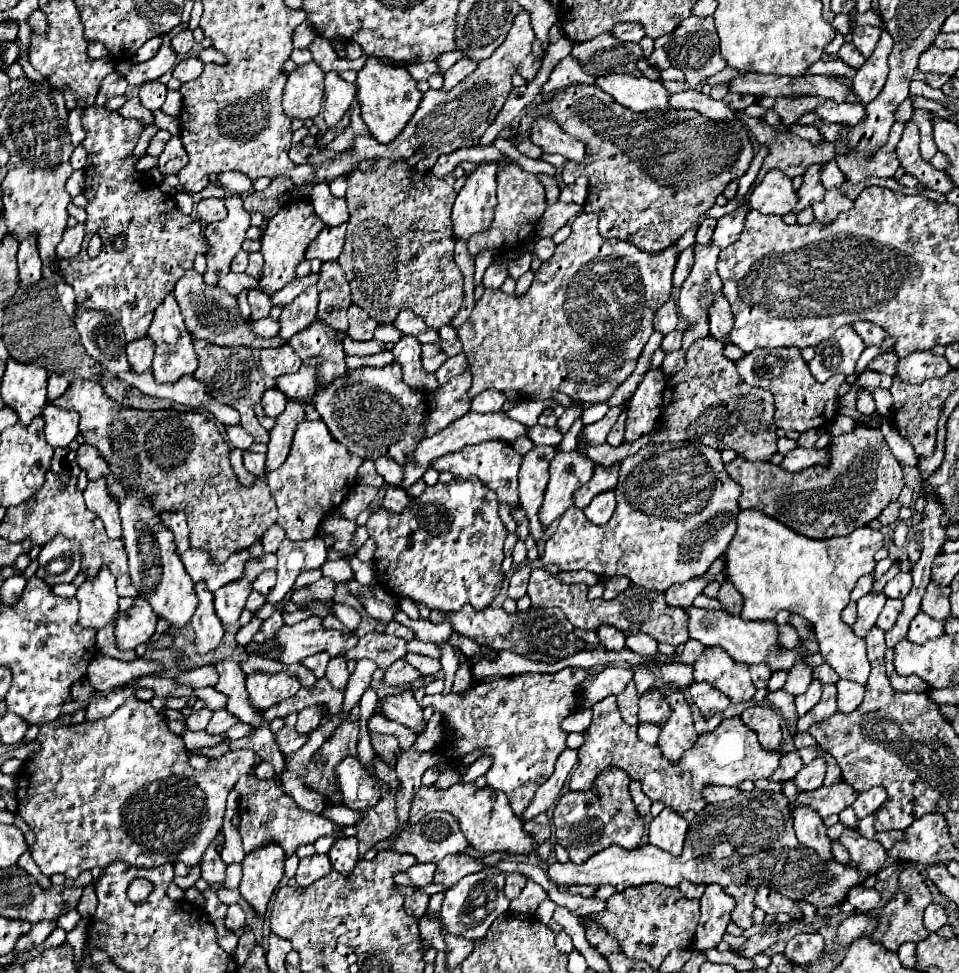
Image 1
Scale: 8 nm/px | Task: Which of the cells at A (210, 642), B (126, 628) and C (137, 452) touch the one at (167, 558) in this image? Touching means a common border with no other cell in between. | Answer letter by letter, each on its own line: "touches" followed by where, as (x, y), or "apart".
A: touches (196, 605)
B: touches (151, 606)
C: touches (120, 479)

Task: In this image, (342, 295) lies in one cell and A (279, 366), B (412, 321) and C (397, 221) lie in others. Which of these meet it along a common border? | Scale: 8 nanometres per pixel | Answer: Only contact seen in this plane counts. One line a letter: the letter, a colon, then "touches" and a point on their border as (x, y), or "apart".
A: apart
B: apart
C: touches (346, 279)

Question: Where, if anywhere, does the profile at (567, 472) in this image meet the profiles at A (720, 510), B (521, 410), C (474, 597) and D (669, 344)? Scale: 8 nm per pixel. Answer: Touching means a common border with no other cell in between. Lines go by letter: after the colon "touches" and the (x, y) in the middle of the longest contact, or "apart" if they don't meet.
A: touches (565, 511)
B: apart
C: apart
D: apart

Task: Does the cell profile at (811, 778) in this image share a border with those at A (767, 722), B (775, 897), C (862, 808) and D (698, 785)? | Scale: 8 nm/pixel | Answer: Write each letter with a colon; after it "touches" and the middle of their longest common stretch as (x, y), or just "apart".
A: apart
B: apart
C: apart
D: apart

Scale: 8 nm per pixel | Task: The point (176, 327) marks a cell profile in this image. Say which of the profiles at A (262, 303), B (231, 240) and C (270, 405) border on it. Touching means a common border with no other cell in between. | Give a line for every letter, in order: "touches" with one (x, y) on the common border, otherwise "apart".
A: apart
B: apart
C: apart

